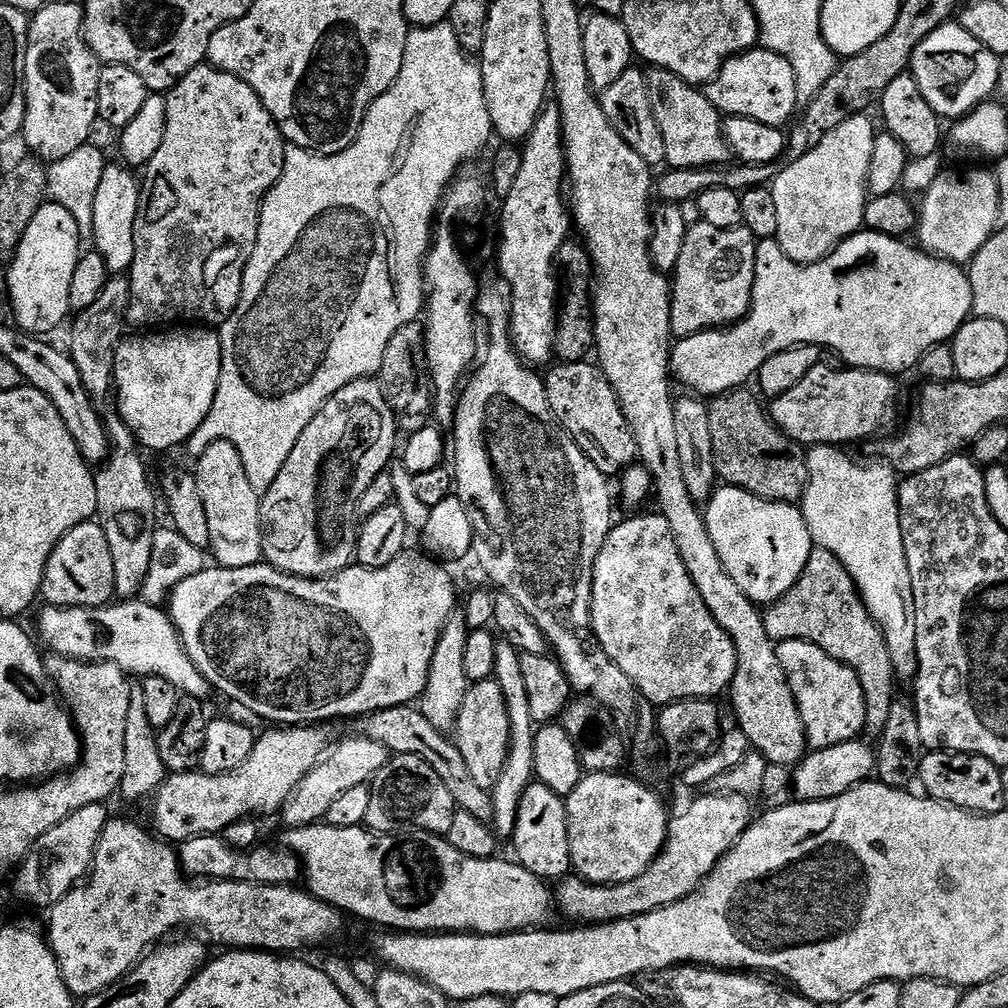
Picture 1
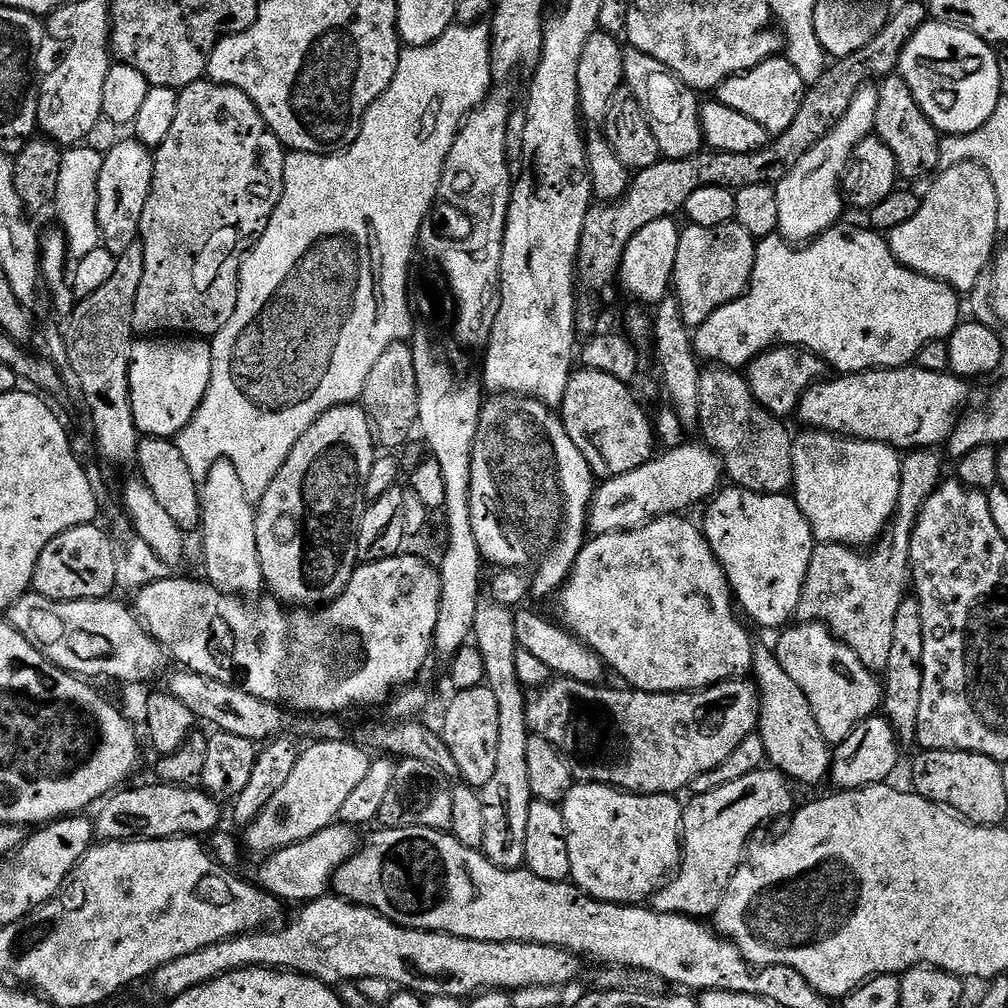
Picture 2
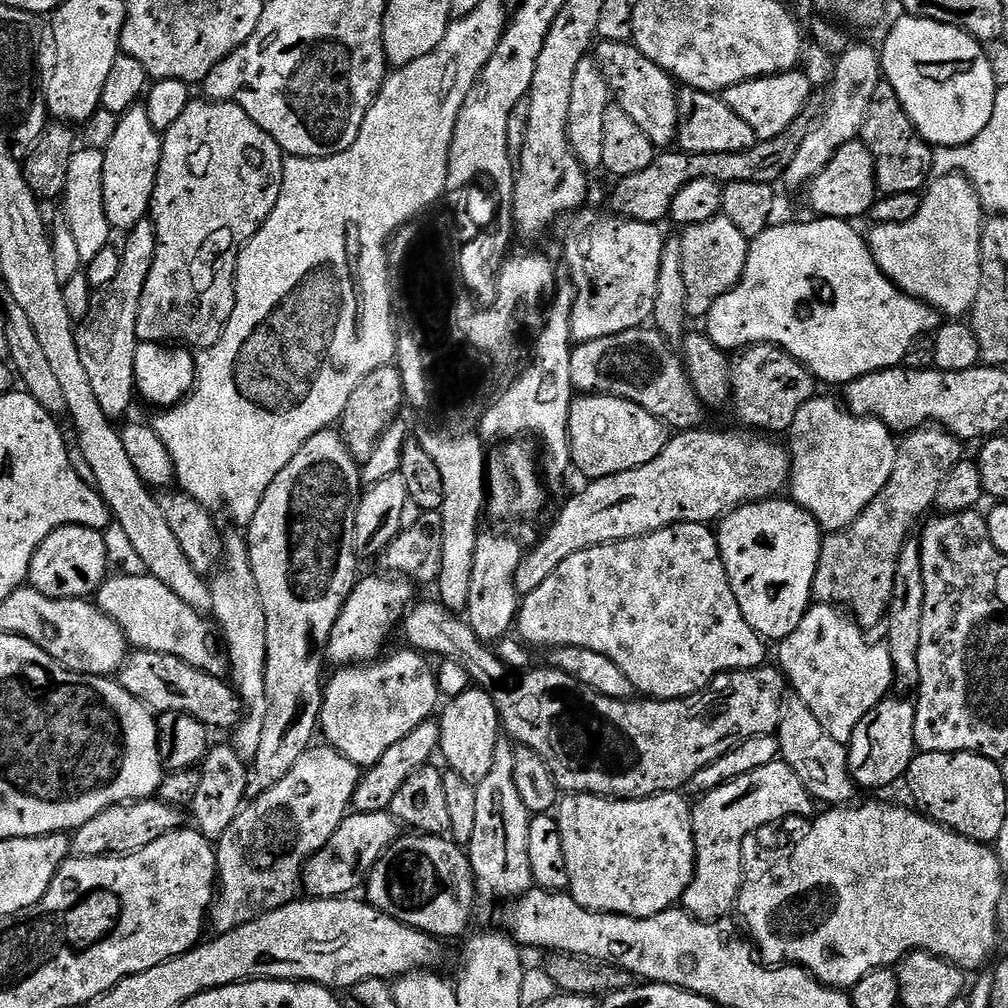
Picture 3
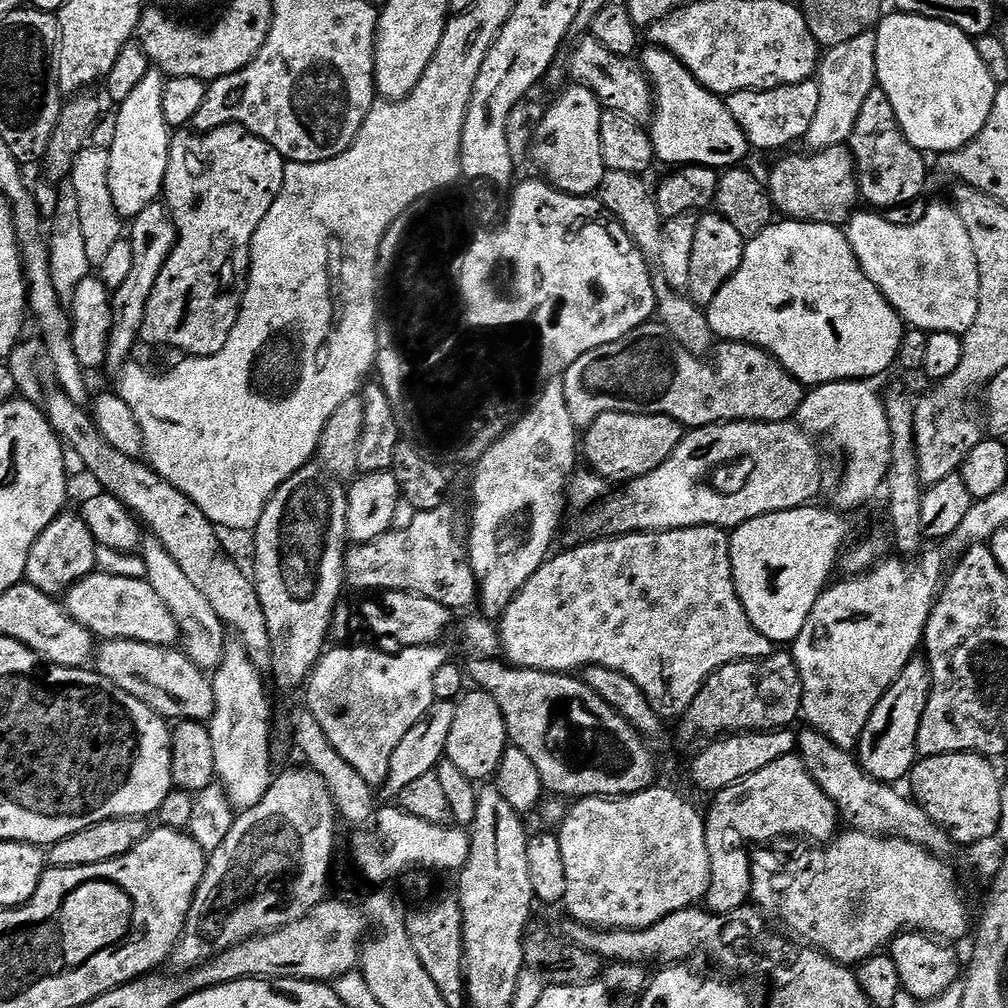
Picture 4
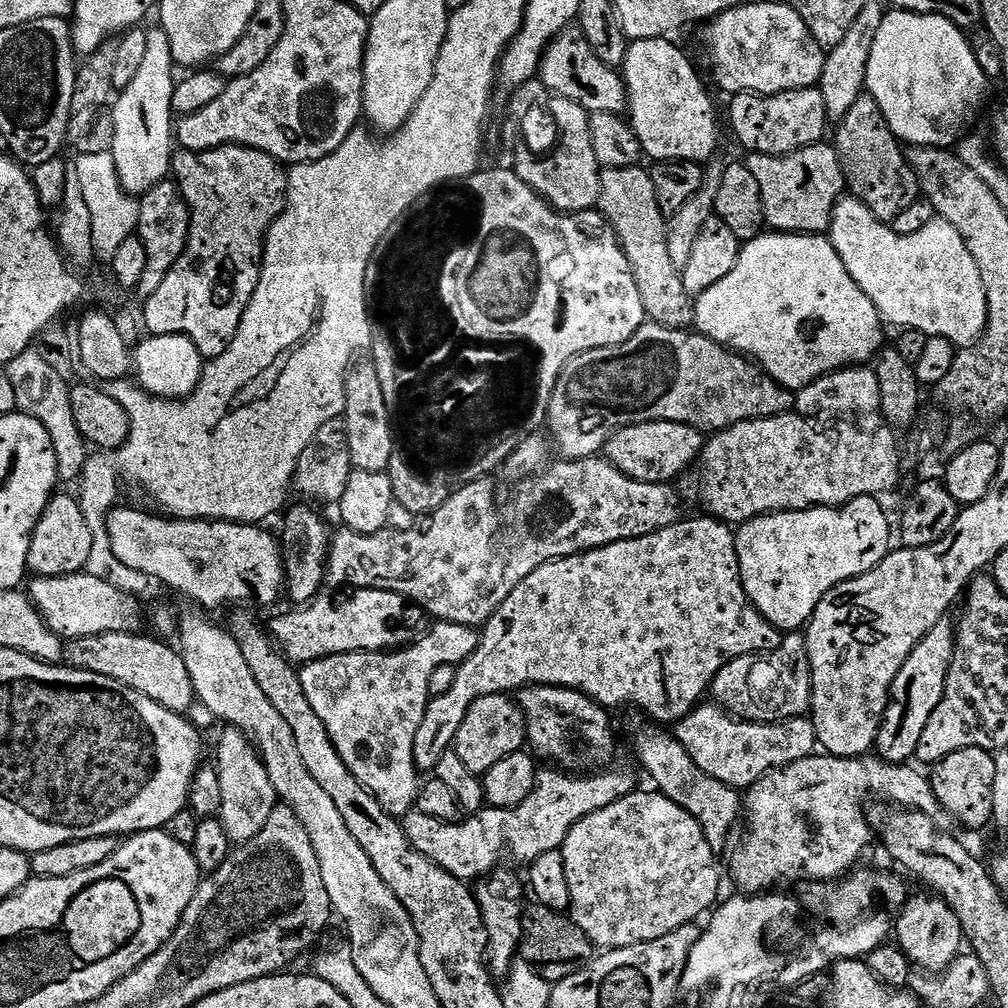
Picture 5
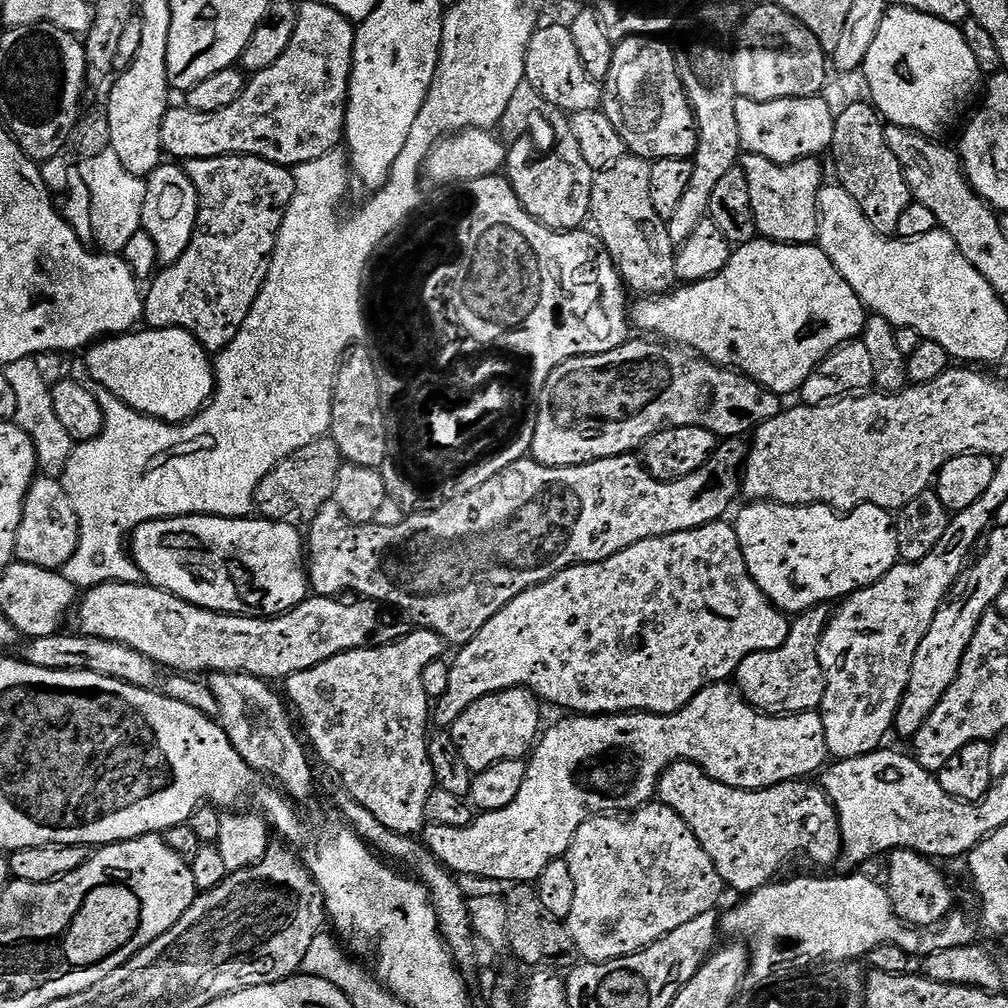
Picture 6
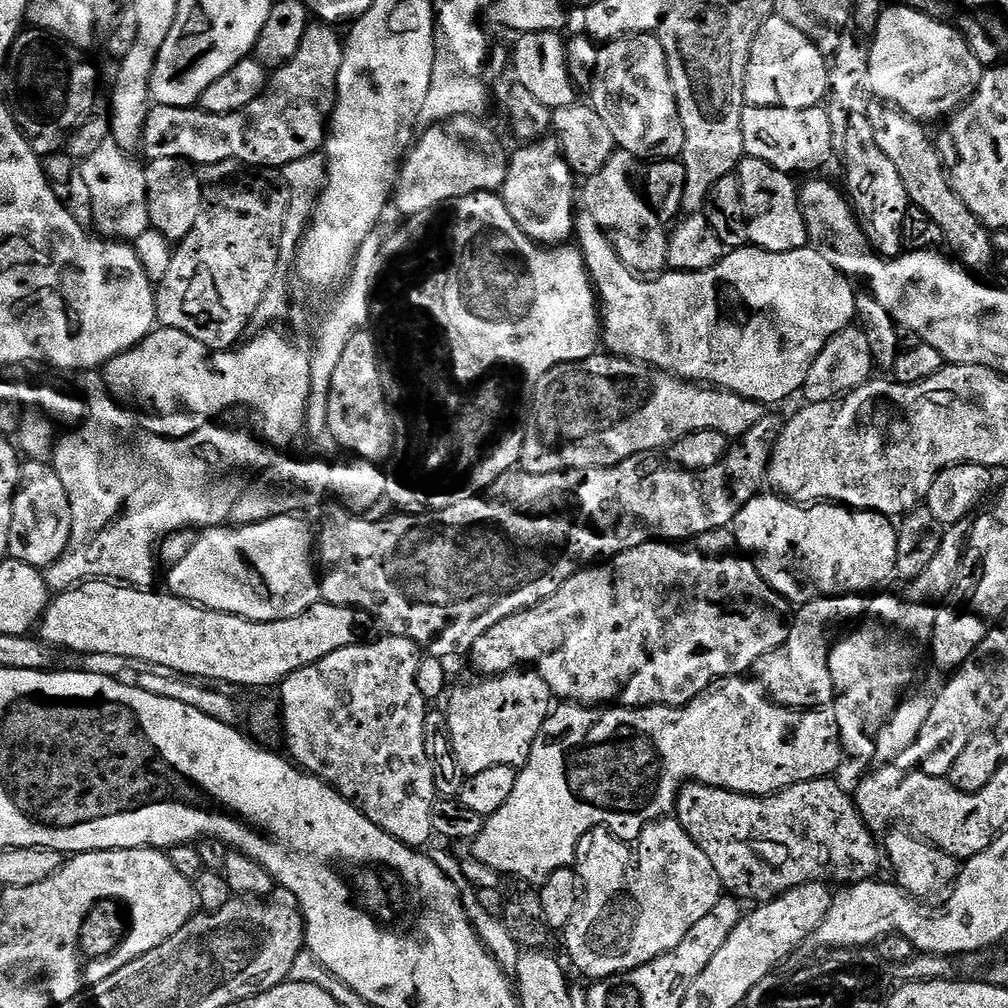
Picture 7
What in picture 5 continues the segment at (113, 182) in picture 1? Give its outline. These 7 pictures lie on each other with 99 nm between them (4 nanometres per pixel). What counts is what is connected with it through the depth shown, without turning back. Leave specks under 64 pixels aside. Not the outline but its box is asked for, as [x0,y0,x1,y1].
[110,26,177,198]

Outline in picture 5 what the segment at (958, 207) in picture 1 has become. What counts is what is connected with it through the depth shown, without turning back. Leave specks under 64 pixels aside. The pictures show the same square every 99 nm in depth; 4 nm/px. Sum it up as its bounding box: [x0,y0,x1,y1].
[830,194,988,349]

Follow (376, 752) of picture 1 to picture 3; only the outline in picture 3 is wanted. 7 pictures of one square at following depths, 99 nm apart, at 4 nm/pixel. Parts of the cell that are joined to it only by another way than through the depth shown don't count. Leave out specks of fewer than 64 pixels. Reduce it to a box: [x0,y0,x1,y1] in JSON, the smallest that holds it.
[210,747,362,933]

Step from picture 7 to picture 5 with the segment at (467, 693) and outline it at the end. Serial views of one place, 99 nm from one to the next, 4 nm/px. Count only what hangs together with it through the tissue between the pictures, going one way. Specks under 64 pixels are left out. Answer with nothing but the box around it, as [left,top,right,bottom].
[454,694,527,777]

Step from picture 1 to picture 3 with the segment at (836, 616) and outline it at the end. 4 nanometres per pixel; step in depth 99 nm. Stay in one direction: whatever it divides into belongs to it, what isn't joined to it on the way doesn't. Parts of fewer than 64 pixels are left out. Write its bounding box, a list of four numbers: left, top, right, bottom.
[812,426,965,630]

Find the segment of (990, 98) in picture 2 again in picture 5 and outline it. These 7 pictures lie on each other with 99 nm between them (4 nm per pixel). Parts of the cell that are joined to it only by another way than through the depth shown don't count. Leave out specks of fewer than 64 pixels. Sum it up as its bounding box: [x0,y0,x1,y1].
[866,10,990,149]

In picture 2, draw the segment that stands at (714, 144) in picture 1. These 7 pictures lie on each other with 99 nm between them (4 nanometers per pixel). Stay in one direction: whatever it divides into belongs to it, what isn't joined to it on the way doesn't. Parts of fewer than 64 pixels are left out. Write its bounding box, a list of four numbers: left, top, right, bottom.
[624,47,705,159]

